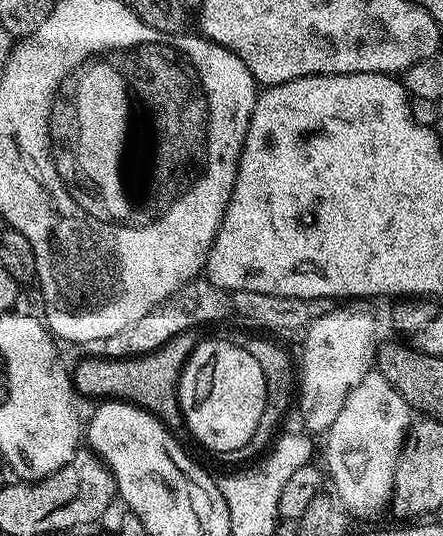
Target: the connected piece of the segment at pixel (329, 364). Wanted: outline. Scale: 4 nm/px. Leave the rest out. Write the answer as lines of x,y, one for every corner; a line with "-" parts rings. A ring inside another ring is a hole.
340,304
329,309
303,331
304,355
298,358
298,406
304,417
303,429
327,432
338,420
342,404
357,384
373,369
378,337
372,318
356,304

